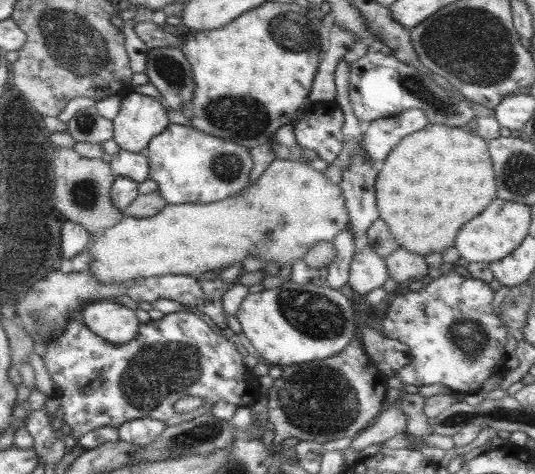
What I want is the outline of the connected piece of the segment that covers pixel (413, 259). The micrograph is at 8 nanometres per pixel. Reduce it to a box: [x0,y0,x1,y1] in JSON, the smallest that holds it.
[384,247,429,284]

